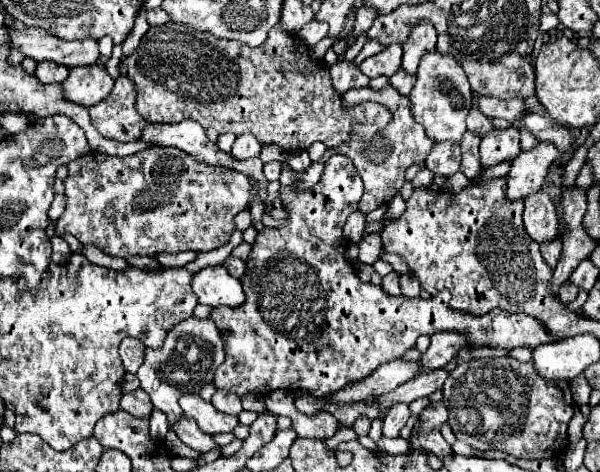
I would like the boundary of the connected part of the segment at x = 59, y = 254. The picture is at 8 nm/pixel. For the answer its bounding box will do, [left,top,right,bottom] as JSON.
[51,236,71,264]

